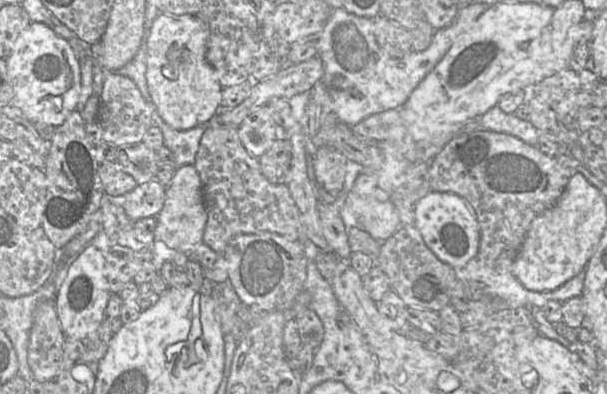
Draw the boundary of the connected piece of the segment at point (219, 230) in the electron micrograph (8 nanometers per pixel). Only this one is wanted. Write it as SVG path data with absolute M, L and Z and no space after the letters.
M218 114L206 126L193 166L201 180L207 212L202 242L216 253L223 254L229 240L238 234L271 232L301 243L308 240L289 188L285 184L272 184L263 176L259 159L251 156L244 148L238 135L238 127L221 124L218 121Z

